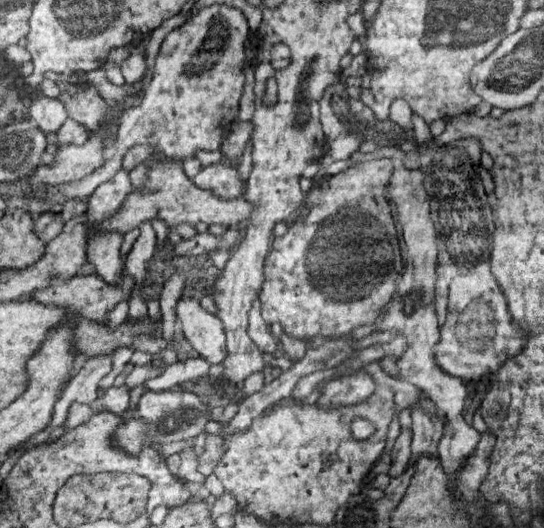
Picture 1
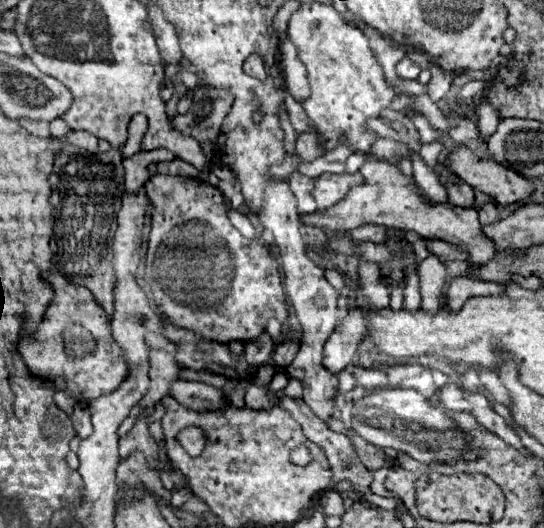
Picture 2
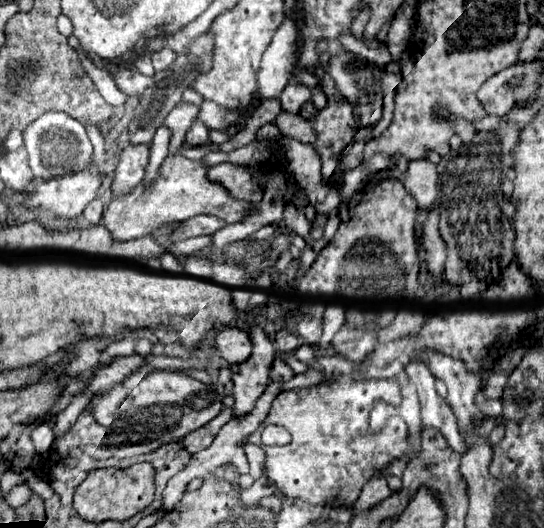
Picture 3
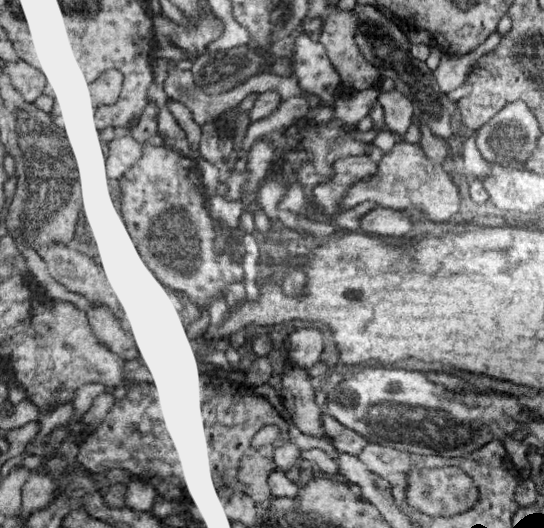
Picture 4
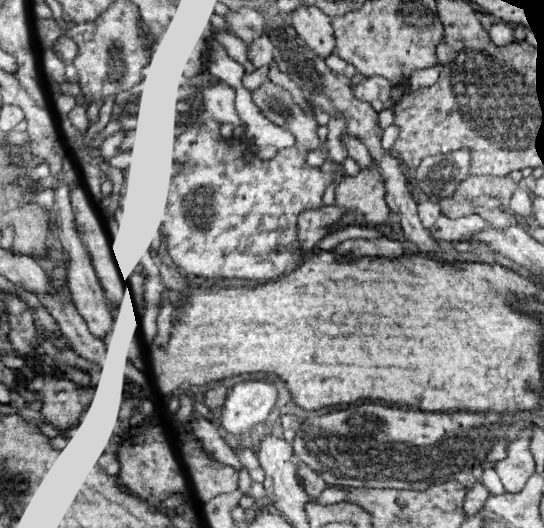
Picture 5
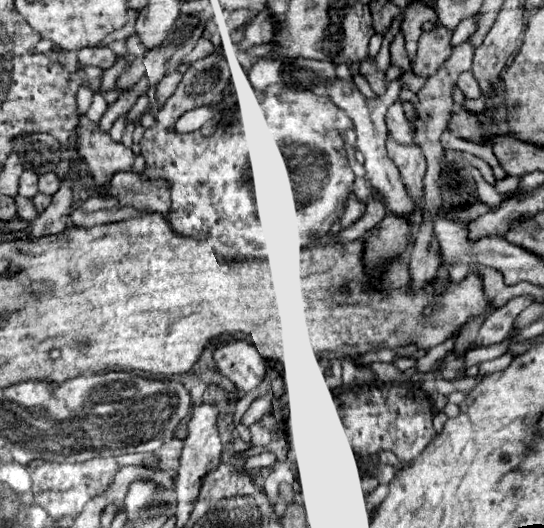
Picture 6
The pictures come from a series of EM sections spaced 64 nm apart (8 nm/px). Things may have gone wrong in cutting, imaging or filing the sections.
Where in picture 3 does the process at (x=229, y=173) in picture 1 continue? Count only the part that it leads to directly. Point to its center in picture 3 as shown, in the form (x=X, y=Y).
(x=236, y=179)

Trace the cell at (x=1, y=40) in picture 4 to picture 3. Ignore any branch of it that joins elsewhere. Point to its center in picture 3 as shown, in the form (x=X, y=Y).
(x=537, y=35)

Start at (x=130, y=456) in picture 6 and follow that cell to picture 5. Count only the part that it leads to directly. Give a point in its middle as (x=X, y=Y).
(x=329, y=497)

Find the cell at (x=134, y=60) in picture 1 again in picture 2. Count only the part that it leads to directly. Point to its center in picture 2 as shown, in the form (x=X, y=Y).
(x=408, y=70)

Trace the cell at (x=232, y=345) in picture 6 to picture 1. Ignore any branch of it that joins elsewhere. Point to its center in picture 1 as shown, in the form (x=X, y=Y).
(x=201, y=330)

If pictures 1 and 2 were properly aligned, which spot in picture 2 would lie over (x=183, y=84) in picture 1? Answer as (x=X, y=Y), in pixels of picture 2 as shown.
(x=354, y=85)

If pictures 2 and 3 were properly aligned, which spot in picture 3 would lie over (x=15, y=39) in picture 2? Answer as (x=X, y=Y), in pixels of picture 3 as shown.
(x=536, y=28)

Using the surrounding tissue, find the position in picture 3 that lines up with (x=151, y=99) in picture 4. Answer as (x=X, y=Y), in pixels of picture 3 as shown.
(x=397, y=129)

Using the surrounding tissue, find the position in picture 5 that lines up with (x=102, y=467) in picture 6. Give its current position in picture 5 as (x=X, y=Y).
(x=384, y=497)

